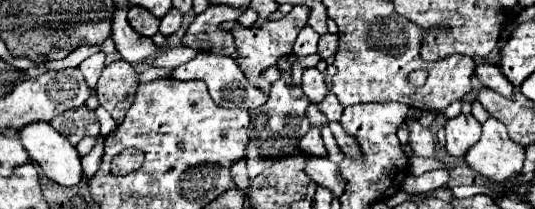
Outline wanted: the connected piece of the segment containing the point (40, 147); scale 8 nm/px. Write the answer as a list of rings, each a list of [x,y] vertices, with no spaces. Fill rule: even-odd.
[[[31,123],[25,131],[19,131],[19,137],[29,157],[41,165],[43,173],[51,181],[65,187],[81,183],[83,169],[77,149],[49,123]]]

